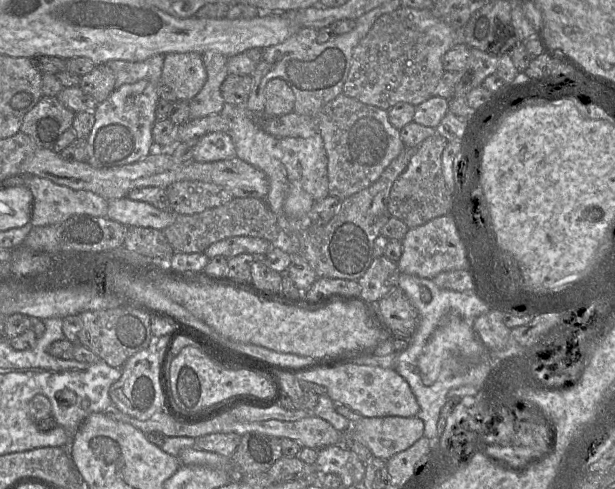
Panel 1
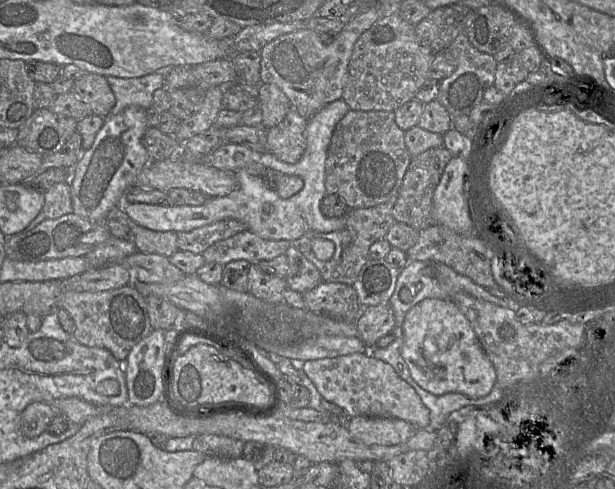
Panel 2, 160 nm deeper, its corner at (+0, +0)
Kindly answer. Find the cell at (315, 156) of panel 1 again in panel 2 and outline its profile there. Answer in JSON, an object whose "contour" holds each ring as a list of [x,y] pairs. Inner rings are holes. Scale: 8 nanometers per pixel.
{"contour":[[[294,108],[290,109],[282,122],[267,129],[267,151],[283,162],[297,163],[306,149],[307,122]]]}

